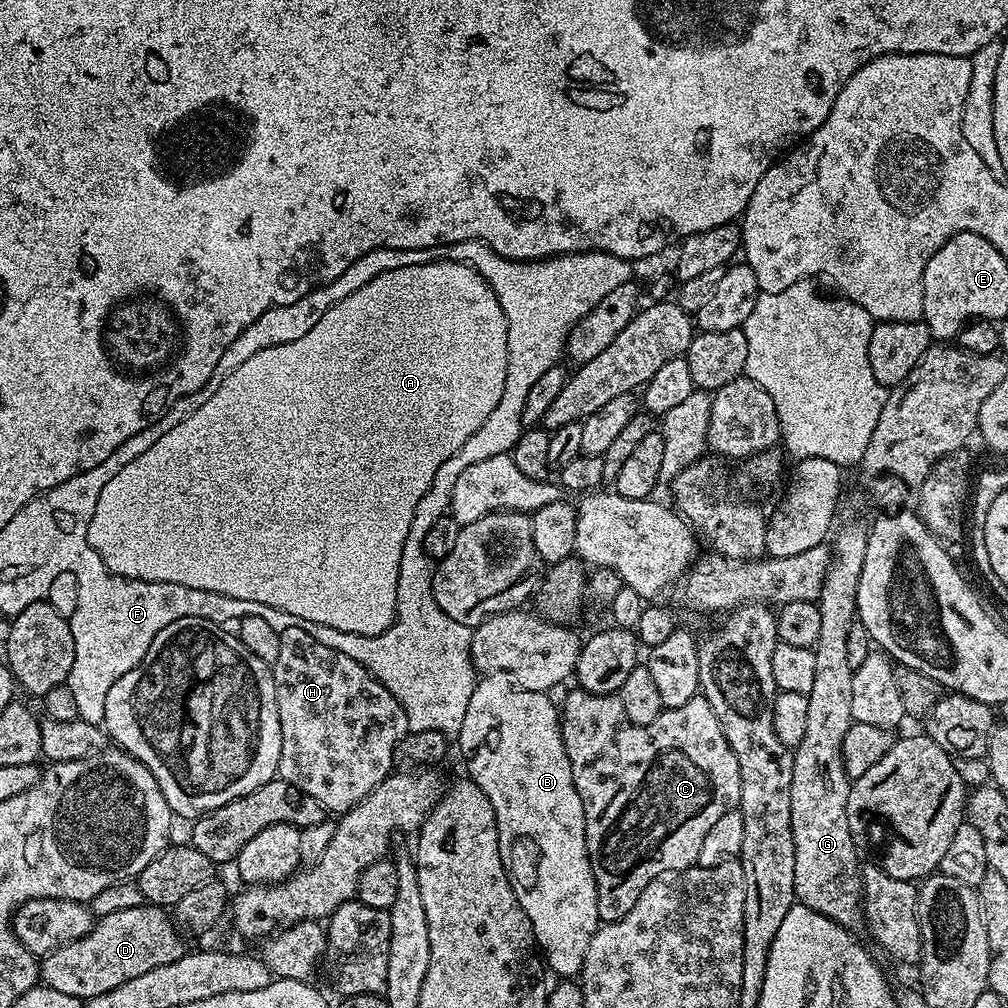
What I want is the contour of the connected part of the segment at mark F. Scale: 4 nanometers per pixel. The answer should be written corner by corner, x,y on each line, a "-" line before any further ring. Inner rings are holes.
84,556
84,560
72,564
71,575
76,583
76,609
70,617
74,634
74,666
67,686
74,692
79,719
103,725
110,686
114,686
122,674
130,674
130,670
146,658
154,634
170,626
170,622
178,622
178,618
195,617
192,588
174,582
125,580
123,576
113,576
94,556

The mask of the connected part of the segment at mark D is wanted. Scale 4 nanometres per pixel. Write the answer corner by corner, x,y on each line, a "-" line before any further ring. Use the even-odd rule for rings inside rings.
145,902
134,910
118,910
99,917
84,936
43,957
40,980
49,988
88,1002
91,996
103,998
108,991
148,970
174,962
185,954
186,947
175,919
164,912
167,911
163,907

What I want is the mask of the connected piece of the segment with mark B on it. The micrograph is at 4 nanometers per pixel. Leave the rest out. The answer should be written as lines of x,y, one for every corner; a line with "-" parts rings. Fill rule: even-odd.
490,672
481,675
476,681
474,694
470,694
470,706
466,706
466,718
462,718
462,726
458,743
460,752
464,755
464,764
468,767
467,775
490,798
490,806
494,806
496,825
498,826
498,850
504,863
504,868
511,876
512,889
522,906
526,910
526,918
530,918
532,933
536,939
536,947
542,953
543,959
557,972
560,978
576,978
580,975
580,968
584,965
586,950
590,946
590,938
596,933
602,921
598,914
596,901
596,879
592,873
592,863
586,850
586,830
584,829
584,807
582,798
578,798
578,790
574,786
574,778
570,770
570,758
566,758
566,746
562,742
560,733
560,714
557,705
552,705
551,695
547,691
535,692
524,689
516,683
508,672

